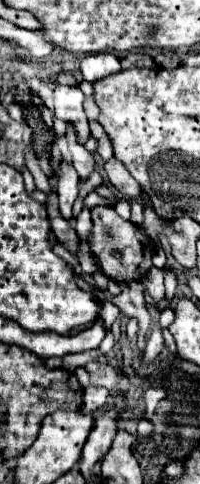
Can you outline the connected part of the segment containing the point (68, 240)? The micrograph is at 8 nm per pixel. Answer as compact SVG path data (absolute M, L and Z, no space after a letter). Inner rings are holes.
M55 191L47 199L47 211L49 211L53 233L67 247L67 251L77 257L77 253L79 253L79 237L77 237L77 231L61 217L59 207L57 207L57 195L55 195Z

